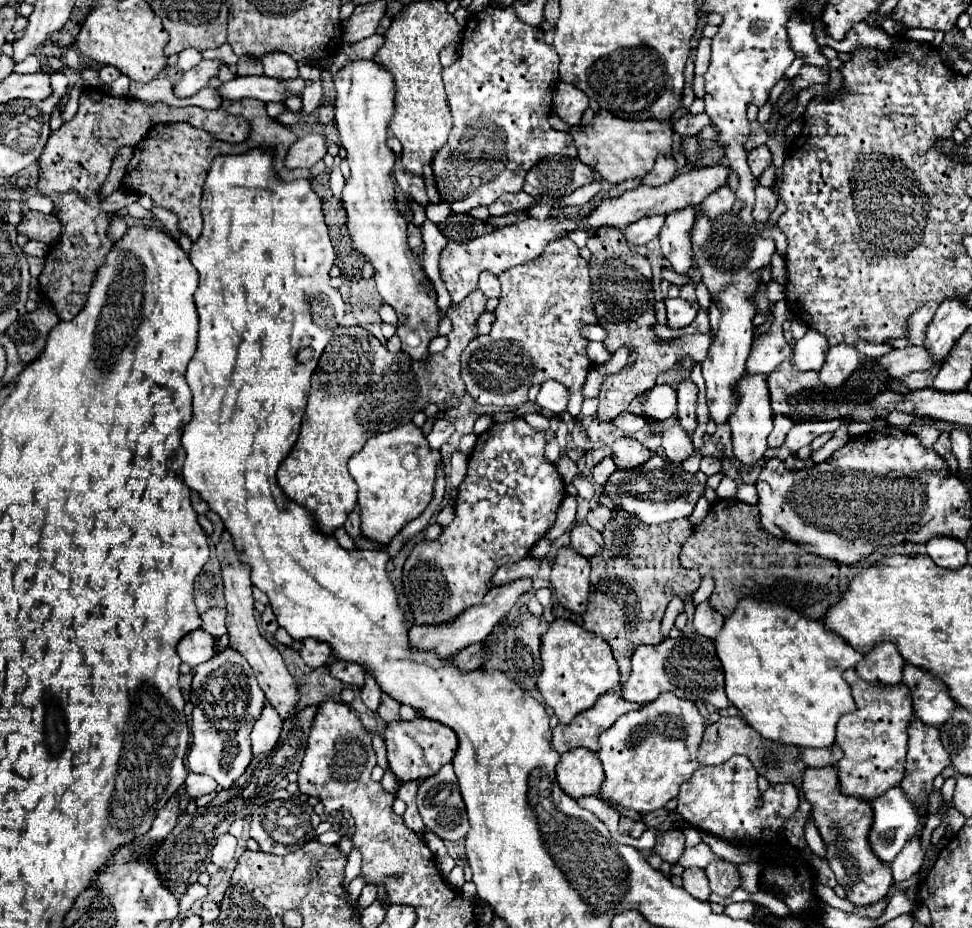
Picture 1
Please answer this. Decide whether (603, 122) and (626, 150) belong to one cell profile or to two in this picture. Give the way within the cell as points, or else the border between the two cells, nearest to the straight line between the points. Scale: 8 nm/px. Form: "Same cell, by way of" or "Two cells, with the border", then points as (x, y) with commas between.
Same cell, by way of (619, 134)

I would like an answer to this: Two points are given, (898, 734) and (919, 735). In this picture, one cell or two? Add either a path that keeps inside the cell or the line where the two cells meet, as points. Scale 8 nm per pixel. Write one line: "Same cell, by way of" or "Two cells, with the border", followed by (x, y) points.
Two cells, with the border (898, 786), (898, 784), (904, 779), (907, 743), (909, 740), (908, 728), (910, 725), (910, 720), (912, 719), (913, 715)

